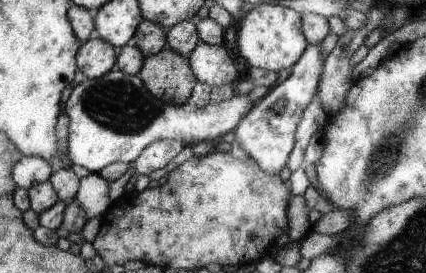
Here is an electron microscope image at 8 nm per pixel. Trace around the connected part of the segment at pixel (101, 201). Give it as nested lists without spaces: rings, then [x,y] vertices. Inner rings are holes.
[[[90,173],[80,180],[80,186],[73,199],[76,199],[85,211],[88,220],[103,215],[111,204],[109,182],[98,173]]]

